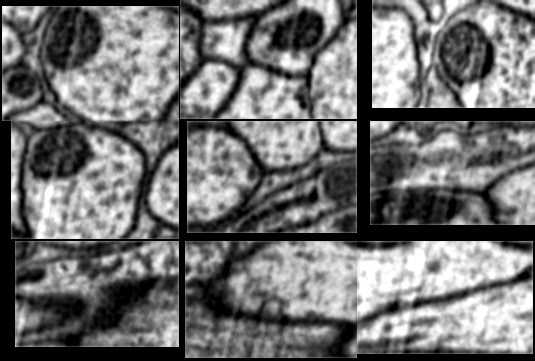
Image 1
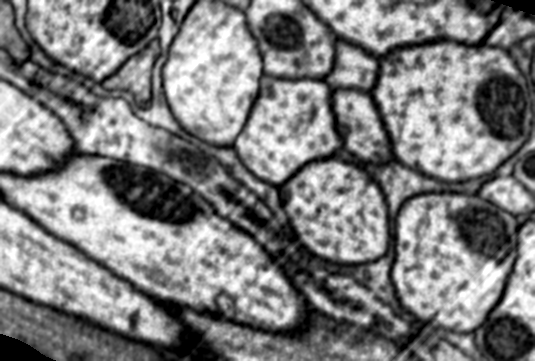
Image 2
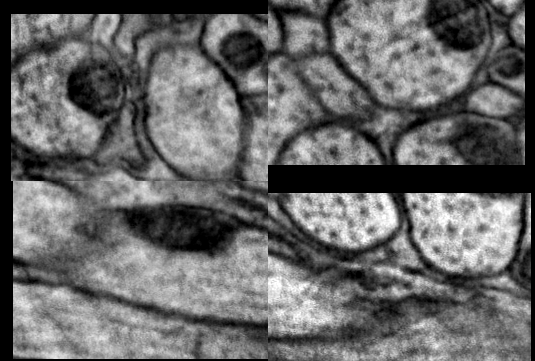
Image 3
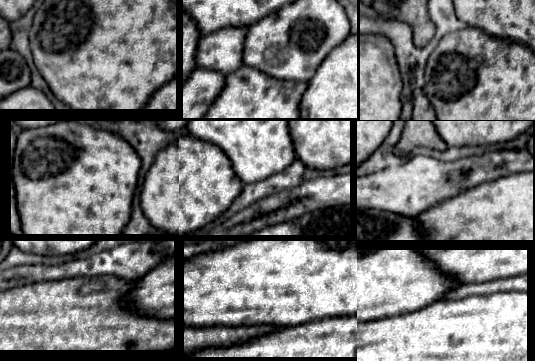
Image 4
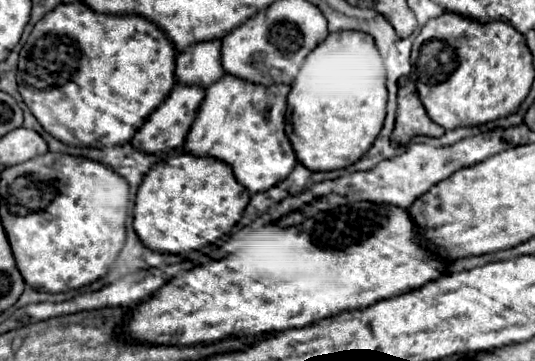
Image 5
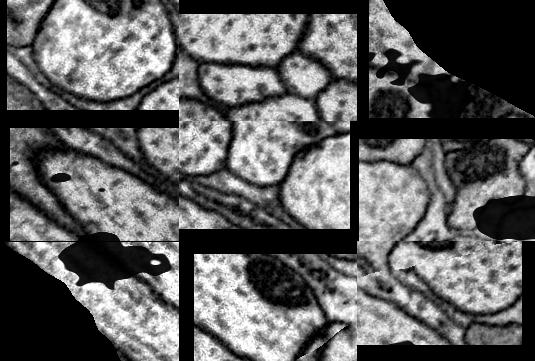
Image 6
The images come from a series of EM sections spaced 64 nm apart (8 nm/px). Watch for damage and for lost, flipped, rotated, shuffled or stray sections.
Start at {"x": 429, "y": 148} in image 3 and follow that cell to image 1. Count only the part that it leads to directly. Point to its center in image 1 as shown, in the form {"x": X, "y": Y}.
{"x": 81, "y": 184}

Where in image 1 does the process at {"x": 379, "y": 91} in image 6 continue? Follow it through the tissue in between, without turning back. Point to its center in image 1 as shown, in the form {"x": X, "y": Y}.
{"x": 286, "y": 39}

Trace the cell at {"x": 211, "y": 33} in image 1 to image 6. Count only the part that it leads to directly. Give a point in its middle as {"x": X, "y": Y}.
{"x": 304, "y": 77}

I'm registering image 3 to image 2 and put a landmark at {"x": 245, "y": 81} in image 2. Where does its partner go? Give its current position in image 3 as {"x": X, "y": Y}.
{"x": 225, "y": 107}

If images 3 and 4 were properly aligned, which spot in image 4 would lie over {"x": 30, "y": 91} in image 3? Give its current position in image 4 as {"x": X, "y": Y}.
{"x": 518, "y": 76}

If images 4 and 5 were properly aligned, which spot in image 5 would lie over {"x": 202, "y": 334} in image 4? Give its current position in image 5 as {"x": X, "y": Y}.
{"x": 215, "y": 346}

